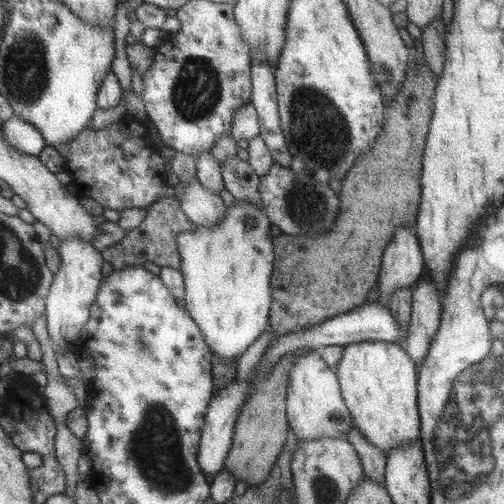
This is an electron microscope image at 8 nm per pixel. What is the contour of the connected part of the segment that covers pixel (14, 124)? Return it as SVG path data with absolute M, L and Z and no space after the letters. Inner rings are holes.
M16 116L5 122L3 128L5 129L5 139L24 154L40 156L48 148L45 134L23 118Z

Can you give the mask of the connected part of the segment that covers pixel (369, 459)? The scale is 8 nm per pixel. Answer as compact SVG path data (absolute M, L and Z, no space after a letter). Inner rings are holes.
M355 424L349 432L347 440L350 441L360 456L366 479L370 479L376 485L384 485L387 464L387 456L382 454L384 450L378 450L374 445L368 443L368 439L355 427Z

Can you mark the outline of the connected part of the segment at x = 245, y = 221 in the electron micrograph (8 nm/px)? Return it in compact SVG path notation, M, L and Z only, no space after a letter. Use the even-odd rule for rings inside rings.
M236 200L232 207L227 208L227 215L223 218L223 221L213 228L204 228L198 226L196 230L190 232L181 232L177 236L176 246L178 246L178 252L181 256L181 273L183 274L183 281L185 282L185 309L189 312L189 315L194 319L194 322L200 327L203 334L203 339L207 344L207 347L216 356L222 356L222 360L237 360L239 359L260 336L262 332L267 330L269 316L271 313L271 302L273 299L272 287L271 287L271 274L274 270L274 247L273 236L276 230L274 224L267 217L266 212L254 206L243 202L243 200Z

